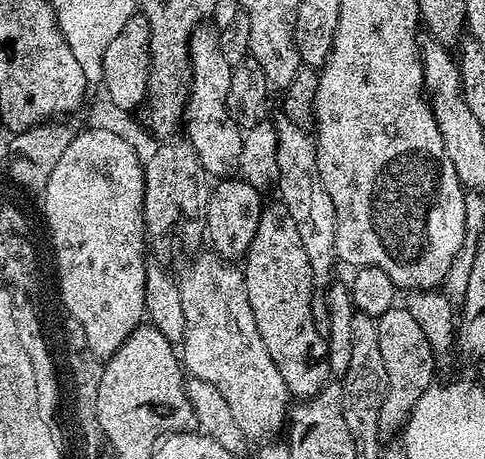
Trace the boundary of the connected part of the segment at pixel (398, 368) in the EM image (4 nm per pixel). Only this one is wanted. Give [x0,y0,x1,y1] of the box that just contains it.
[376,305,436,435]

